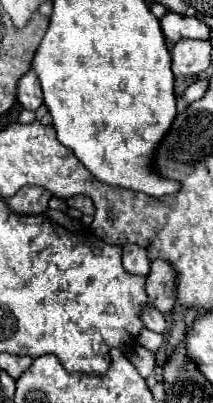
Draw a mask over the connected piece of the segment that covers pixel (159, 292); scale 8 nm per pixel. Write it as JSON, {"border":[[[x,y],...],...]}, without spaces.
{"border":[[[153,260],[151,272],[147,274],[145,290],[147,290],[147,302],[159,308],[163,314],[169,314],[175,306],[177,294],[177,272],[175,268],[165,260]]]}

